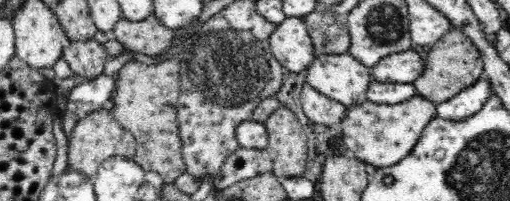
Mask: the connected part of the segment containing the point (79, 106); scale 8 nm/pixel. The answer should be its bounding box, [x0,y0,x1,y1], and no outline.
[60,74,116,140]

